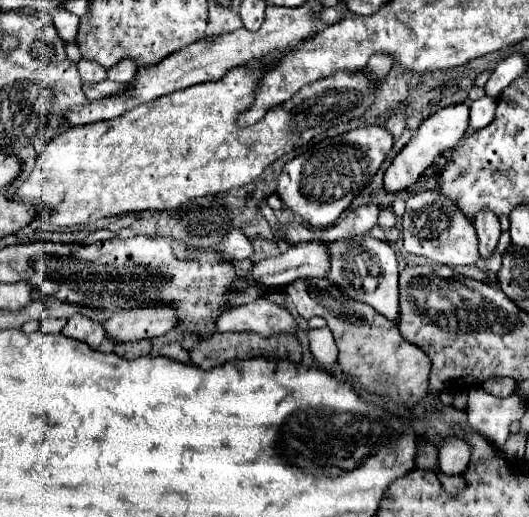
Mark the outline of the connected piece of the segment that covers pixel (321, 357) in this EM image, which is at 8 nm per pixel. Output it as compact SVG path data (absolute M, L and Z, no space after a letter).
M325 326L325 328L317 328L317 330L305 330L305 334L309 340L311 354L319 362L319 366L323 366L325 370L333 368L337 364L339 350L335 346L331 330L327 330L327 326Z

